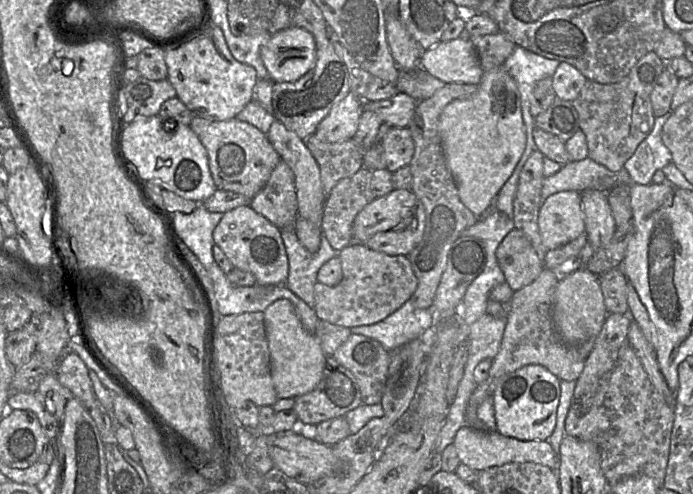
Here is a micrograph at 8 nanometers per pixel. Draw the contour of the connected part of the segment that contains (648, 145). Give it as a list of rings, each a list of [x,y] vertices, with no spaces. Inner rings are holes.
[[[668,112],[661,117],[655,118],[654,126],[649,135],[624,163],[623,168],[629,173],[633,183],[650,184],[657,170],[662,170],[672,163],[672,154],[661,138],[662,128],[671,115],[672,112]]]

